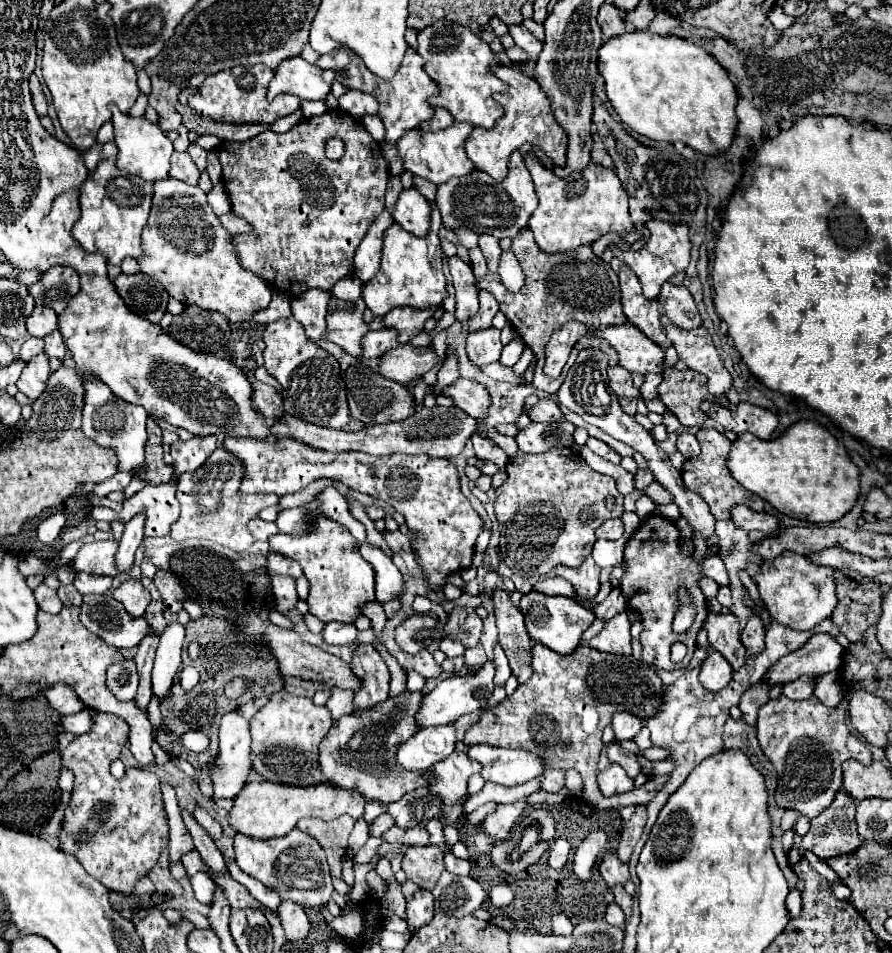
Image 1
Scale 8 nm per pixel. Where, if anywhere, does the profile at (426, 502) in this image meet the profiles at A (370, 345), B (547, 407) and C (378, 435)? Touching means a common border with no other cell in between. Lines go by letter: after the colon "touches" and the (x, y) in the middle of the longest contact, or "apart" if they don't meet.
A: apart
B: apart
C: touches (356, 451)

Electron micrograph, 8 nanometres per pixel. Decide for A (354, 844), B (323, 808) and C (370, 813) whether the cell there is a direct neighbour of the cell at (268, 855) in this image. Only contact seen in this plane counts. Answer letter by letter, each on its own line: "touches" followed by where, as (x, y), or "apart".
A: apart
B: touches (265, 839)
C: apart

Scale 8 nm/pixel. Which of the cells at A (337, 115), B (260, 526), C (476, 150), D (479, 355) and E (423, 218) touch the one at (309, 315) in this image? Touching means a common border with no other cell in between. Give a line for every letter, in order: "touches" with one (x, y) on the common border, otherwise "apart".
A: touches (310, 289)
B: apart
C: apart
D: apart
E: apart

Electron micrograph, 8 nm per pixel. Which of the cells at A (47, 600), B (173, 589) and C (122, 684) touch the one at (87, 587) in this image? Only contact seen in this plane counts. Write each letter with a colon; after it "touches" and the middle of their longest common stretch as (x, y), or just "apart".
A: apart
B: apart
C: apart

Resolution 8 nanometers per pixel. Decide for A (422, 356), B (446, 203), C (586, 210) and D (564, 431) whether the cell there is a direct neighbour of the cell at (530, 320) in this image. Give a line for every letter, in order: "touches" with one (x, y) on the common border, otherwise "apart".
A: apart
B: touches (490, 235)
C: touches (552, 253)
D: apart

